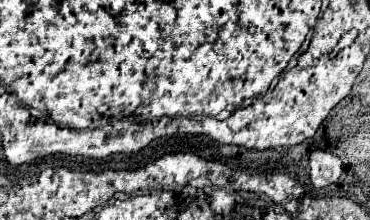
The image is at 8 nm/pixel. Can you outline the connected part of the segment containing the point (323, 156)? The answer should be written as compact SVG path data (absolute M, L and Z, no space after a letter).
M315 149L309 155L309 177L313 187L321 189L336 183L342 172L343 163L337 155L323 149Z

